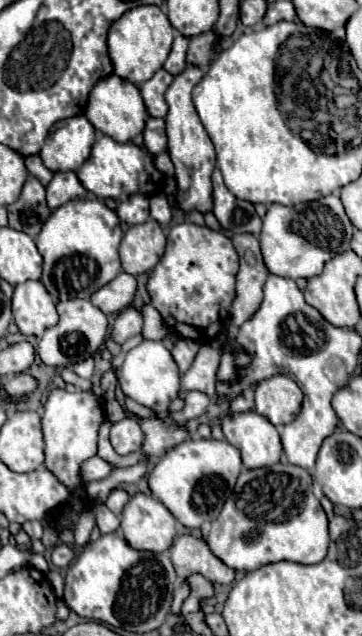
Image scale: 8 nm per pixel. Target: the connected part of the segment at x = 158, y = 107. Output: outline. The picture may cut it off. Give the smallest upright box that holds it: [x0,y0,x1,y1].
[140,69,174,117]

